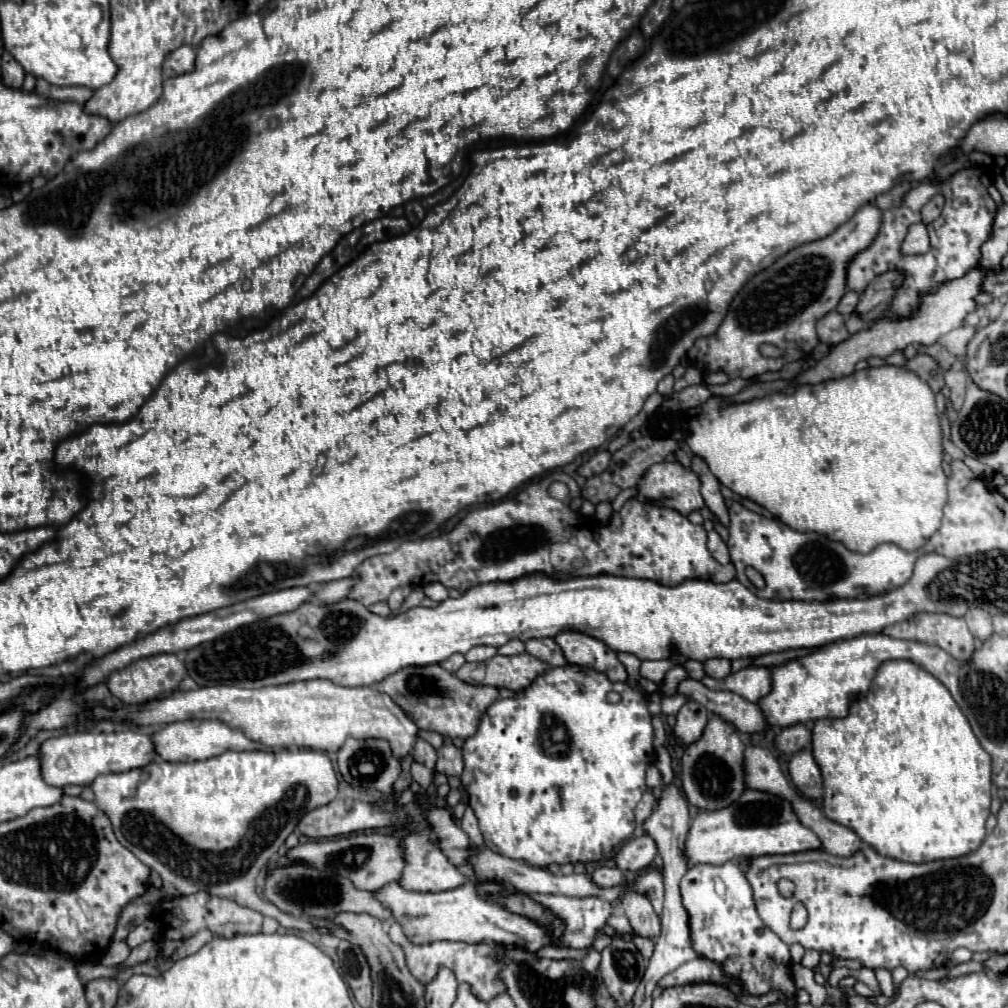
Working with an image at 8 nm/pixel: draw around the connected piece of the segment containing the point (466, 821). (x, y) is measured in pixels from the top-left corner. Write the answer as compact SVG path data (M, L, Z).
M467 807L467 811L465 811L463 819L459 821L459 825L461 825L461 829L469 835L469 839L471 839L475 845L483 845L483 837L481 837L479 825L477 825L477 817L475 817L475 813L473 813L471 807Z

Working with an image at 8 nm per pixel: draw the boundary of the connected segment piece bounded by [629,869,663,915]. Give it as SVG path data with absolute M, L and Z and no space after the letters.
M657 869L643 871L643 875L639 875L635 883L629 883L629 887L633 887L633 891L645 893L651 899L655 913L661 915L661 909L663 909L663 875Z

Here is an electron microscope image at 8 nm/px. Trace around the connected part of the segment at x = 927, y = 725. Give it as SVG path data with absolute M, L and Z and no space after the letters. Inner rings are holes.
M893 659L881 663L877 669L873 683L869 687L867 695L861 695L851 701L849 705L849 715L843 719L821 719L815 721L813 731L811 731L811 747L813 747L813 757L821 769L823 775L823 811L829 819L835 823L841 823L845 827L851 827L861 835L865 843L875 847L881 855L889 855L891 859L897 861L907 861L907 863L927 863L933 859L951 859L951 857L961 857L967 855L969 851L975 851L981 841L985 839L985 821L989 817L989 805L991 805L991 757L987 751L979 745L975 733L971 731L971 725L959 705L953 701L949 689L935 679L931 673L927 673L923 667L915 665L913 661L907 659Z

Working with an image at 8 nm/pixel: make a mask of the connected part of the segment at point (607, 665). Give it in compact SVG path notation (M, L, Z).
M563 631L555 637L555 641L563 649L567 663L607 673L611 681L627 681L627 671L619 663L617 653L599 639L577 631Z

